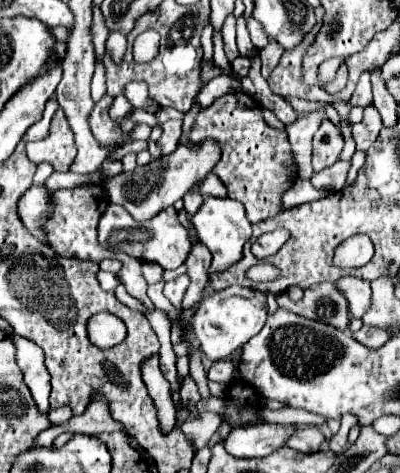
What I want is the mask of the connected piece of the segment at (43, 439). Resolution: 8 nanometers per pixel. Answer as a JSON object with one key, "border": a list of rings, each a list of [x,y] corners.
{"border":[[[49,427],[49,429],[41,431],[41,433],[35,437],[33,447],[51,447],[51,445],[53,445],[53,439],[55,439],[57,435],[61,435],[61,433],[63,433],[61,427]]]}

